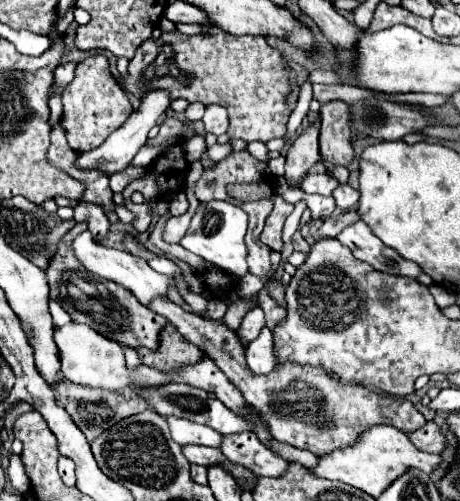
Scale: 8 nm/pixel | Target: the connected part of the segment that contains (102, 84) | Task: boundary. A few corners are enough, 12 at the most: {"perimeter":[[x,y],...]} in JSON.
{"perimeter":[[103,54],[63,90],[67,142],[103,144],[133,106]]}

